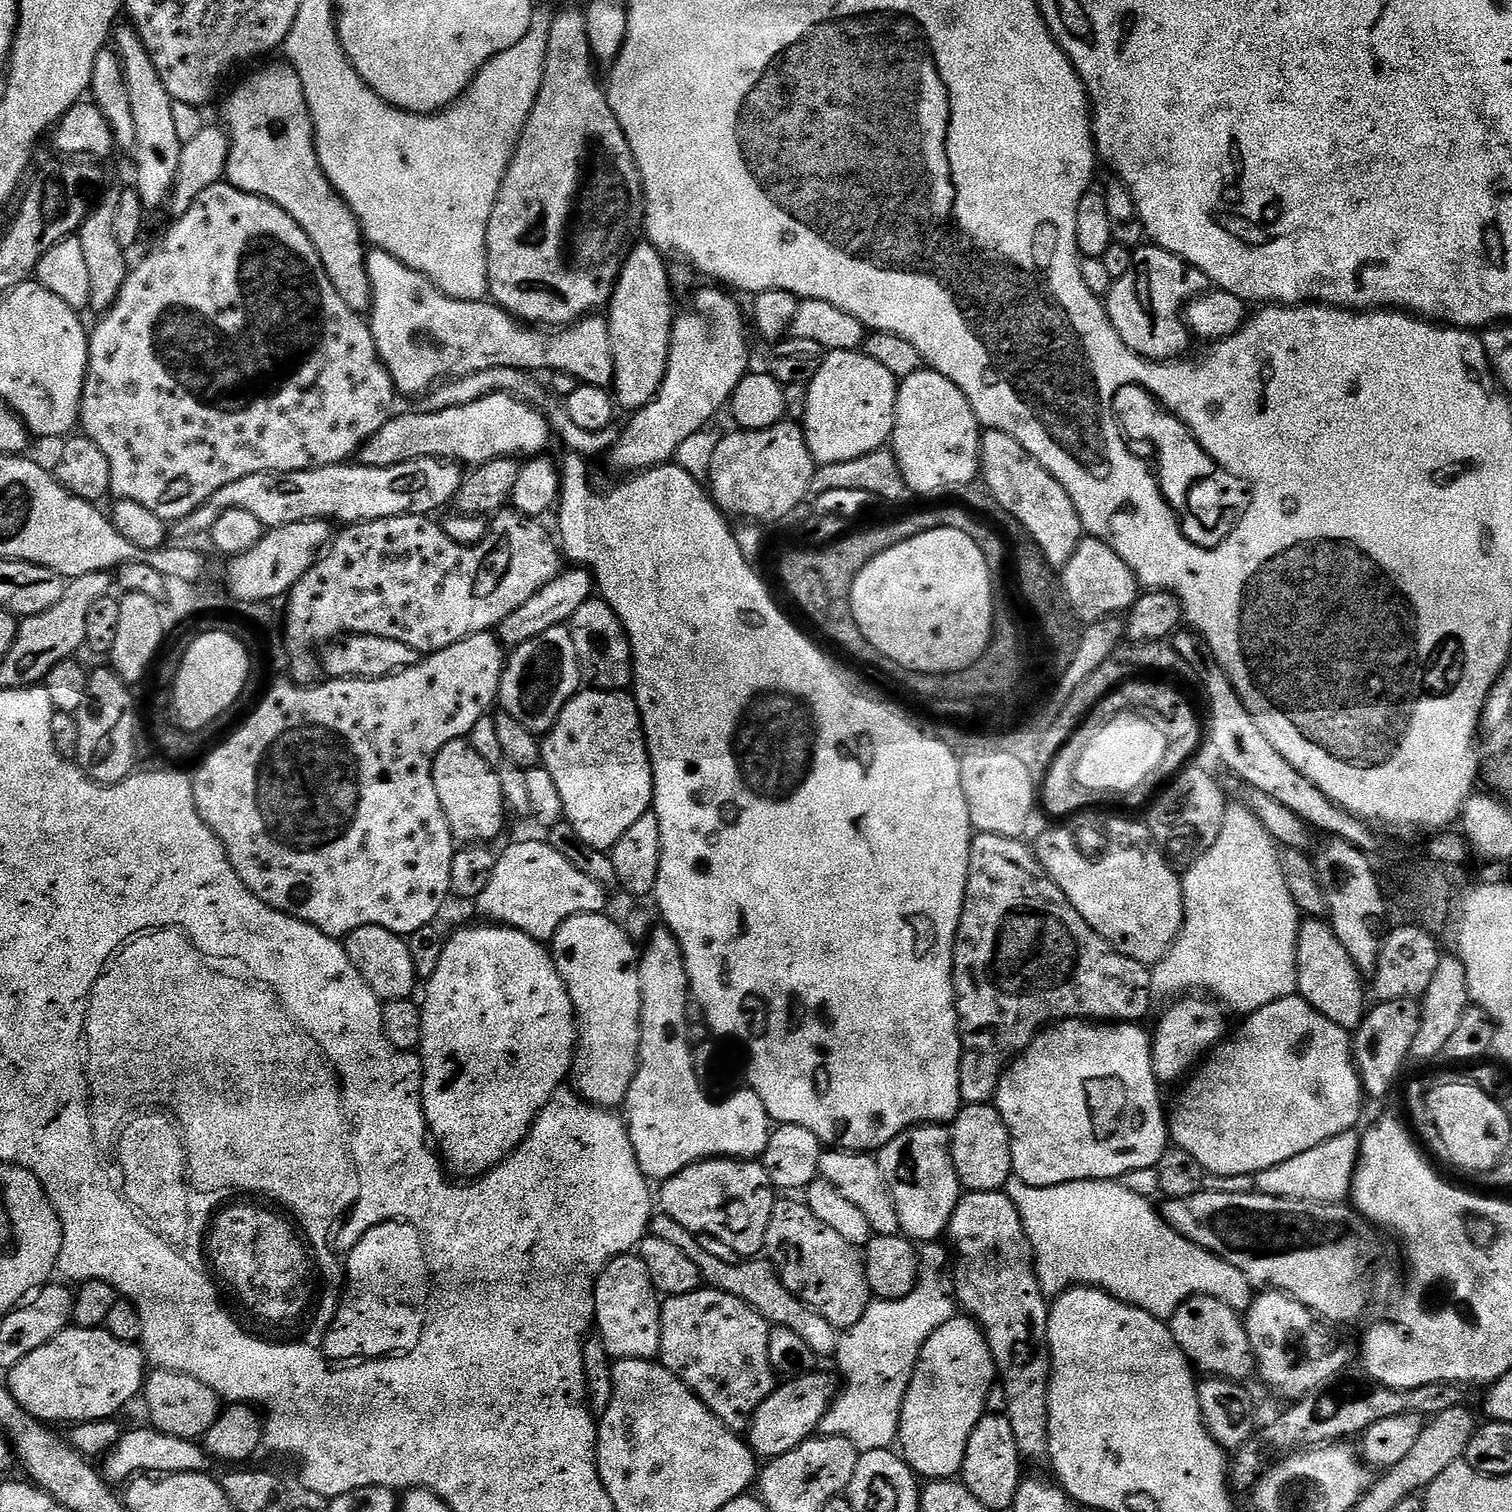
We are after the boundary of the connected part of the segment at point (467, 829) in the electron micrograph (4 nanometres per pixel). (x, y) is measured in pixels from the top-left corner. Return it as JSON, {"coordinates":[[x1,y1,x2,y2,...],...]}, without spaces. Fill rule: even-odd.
{"coordinates":[[467,739,455,740,438,750,432,777,434,790,438,790,438,798,446,814,446,822,450,822,453,841,464,846,484,846,503,830,506,805,500,773,487,764]]}

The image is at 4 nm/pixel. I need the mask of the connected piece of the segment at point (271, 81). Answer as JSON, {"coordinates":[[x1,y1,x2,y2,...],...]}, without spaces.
{"coordinates":[[287,62,272,64,256,72,232,92,224,104,223,127,228,134,227,183,246,194,274,202,310,238,326,270,326,278,338,290,338,298,350,310,364,314,372,306,366,237,348,203,326,178,316,153,312,115,302,90,302,78]]}

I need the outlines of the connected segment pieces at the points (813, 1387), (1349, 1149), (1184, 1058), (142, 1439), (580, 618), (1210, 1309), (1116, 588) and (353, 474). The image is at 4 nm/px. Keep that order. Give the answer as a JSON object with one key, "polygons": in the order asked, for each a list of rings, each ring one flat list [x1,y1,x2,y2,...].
{"polygons":[[[823,1370,785,1379,752,1415,746,1429,746,1443,752,1453,764,1462,775,1460,782,1454,790,1454,790,1450,817,1435,820,1419,830,1411,832,1401,838,1395,838,1384,833,1380]],[[1355,1131,1343,1132,1278,1166,1254,1177,1255,1191,1264,1196,1305,1200,1315,1204,1343,1204,1352,1195,1352,1179,1360,1157,1361,1137]],[[1180,998,1169,1003,1172,1005,1161,1014,1156,1034,1151,1037,1153,1070,1161,1085,1183,1081,1225,1039,1224,1031,1228,1028,1225,1009,1212,998,1192,999,1196,998]],[[145,1426,145,1428,136,1428,133,1432,125,1431,118,1443,103,1457,102,1463,104,1463,104,1468,102,1464,104,1479,113,1486,120,1486,141,1474,207,1473,210,1457,205,1452,203,1443,167,1436,151,1426]],[[602,598,582,602,570,621,574,650,578,654,580,674,593,689,601,692,623,692,632,684,632,647,624,624]],[[1192,1296,1178,1306,1170,1327,1172,1337,1197,1373,1204,1372,1200,1374,1208,1378,1248,1382,1257,1371,1256,1356,1252,1353,1241,1313,1226,1306,1226,1302,1209,1296]],[[1091,538,1081,540,1070,562,1064,564,1062,587,1064,595,1072,603,1072,609,1084,622,1107,620,1117,614,1127,613,1128,609,1136,605,1136,599,1142,595,1140,581,1122,562,1122,558,1118,558,1118,554,1114,554,1114,550,1106,546,1106,542]],[[422,458,421,460,411,460,410,462,402,462,398,466,386,466,385,468,379,468,378,466,366,466,359,462,345,462,342,464,331,464,330,466,324,466,322,468,308,468,305,472,263,472,262,474,246,474,246,478,238,478,238,482,230,482,230,486,222,486,222,490,218,490,218,494,214,494,206,501,201,508,196,510,194,514,175,521,174,524,174,536,177,541,184,542,187,536,200,536,203,534,211,533,214,522,218,522,218,518,226,510,246,510,250,514,254,514,254,518,258,518,258,522,262,522,265,529,281,528,282,526,290,526,291,524,297,524,298,522,310,522,311,520,326,520,329,522,337,522,341,520,341,525,347,526,350,524,365,524,366,522,374,522,375,520,381,520,382,518,394,518,395,516,427,516,431,517,432,512,436,512,439,508,444,508,455,501,458,490,462,486,465,473,462,471,461,465,451,460,431,460,430,458]]]}

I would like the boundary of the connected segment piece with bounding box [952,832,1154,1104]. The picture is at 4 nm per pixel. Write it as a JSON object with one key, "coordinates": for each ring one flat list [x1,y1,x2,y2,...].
{"coordinates":[[986,834,973,835,968,859,968,881,964,891,964,909,960,915,960,925,954,946,954,966,952,981,956,991,956,1012,960,1015,960,1099,964,1104,987,1104,995,1097,1000,1077,1020,1053,1030,1047,1039,1033,1051,1025,1064,1020,1083,1020,1091,1022,1140,1022,1152,1008,1154,993,1152,991,1152,974,1147,964,1140,964,1134,958,1124,956,1110,942,1100,937,1082,914,1070,906,1066,894,1048,877,1048,871,1040,865,1035,851,1024,845,1025,841,1010,836]]}

